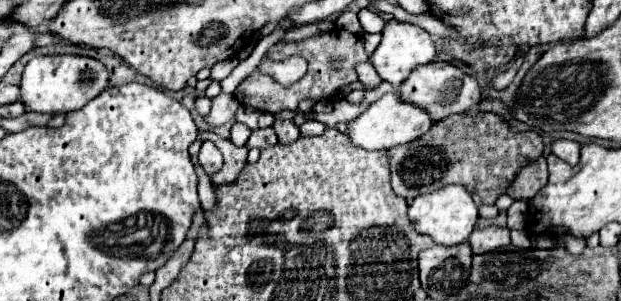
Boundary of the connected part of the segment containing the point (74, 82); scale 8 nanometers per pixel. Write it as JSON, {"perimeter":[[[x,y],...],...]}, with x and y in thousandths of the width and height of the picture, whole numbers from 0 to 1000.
{"perimeter":[[[64,183],[45,203],[35,243],[32,329],[42,362],[58,375],[113,375],[132,362],[142,336],[158,322],[174,282],[174,229],[164,203],[138,183]]]}

